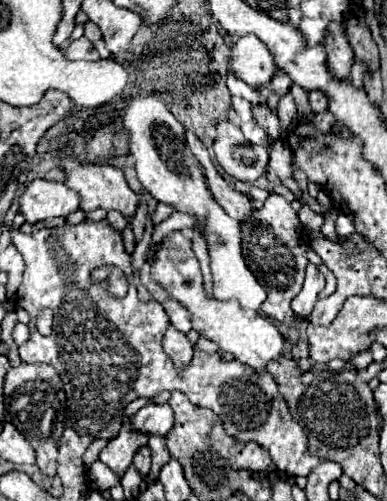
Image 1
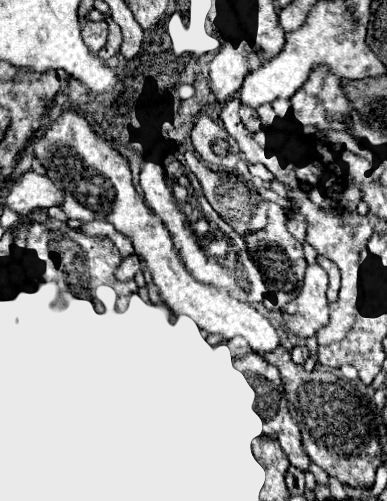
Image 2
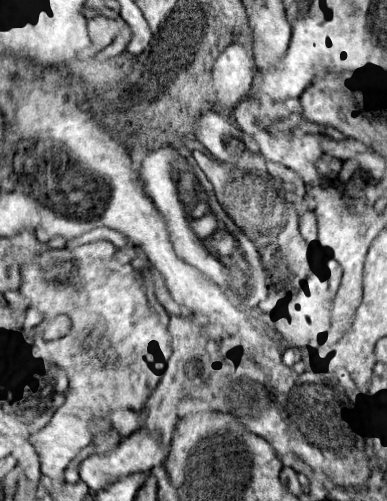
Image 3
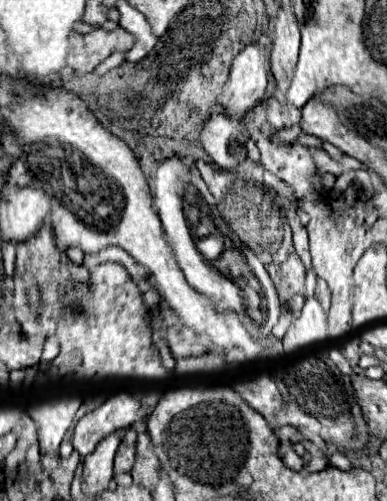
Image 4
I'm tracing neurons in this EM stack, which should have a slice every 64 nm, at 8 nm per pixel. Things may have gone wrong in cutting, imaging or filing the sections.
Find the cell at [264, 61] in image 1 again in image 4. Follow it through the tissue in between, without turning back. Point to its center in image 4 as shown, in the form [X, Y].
[248, 77]

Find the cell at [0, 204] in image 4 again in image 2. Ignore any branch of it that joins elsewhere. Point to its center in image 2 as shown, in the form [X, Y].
[32, 192]

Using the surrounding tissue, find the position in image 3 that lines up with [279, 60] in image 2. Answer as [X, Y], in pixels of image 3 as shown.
[285, 55]

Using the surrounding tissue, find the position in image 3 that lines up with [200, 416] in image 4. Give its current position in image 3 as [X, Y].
[210, 445]

